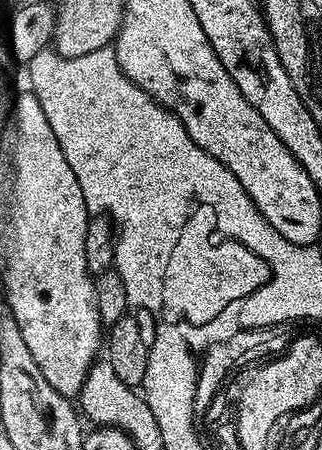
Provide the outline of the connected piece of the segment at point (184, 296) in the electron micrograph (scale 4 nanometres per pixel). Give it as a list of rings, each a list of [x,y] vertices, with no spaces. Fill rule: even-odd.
[[[188,223],[188,229],[184,231],[184,235],[172,255],[172,263],[168,267],[166,303],[158,303],[148,309],[150,315],[158,315],[156,331],[164,331],[164,327],[168,327],[168,325],[174,329],[176,329],[176,325],[184,327],[184,329],[188,329],[188,325],[193,325],[196,329],[203,329],[204,320],[209,321],[212,317],[216,317],[216,313],[220,309],[224,309],[224,305],[228,305],[228,301],[234,300],[239,294],[238,267],[250,267],[258,273],[265,273],[268,269],[267,263],[264,263],[264,254],[260,261],[246,249],[228,243],[228,239],[218,241],[216,245],[208,245],[208,239],[198,235],[198,231],[192,229]],[[198,279],[202,282],[202,288],[199,291]],[[198,295],[202,298],[203,305],[206,306],[203,311],[198,308]]]

